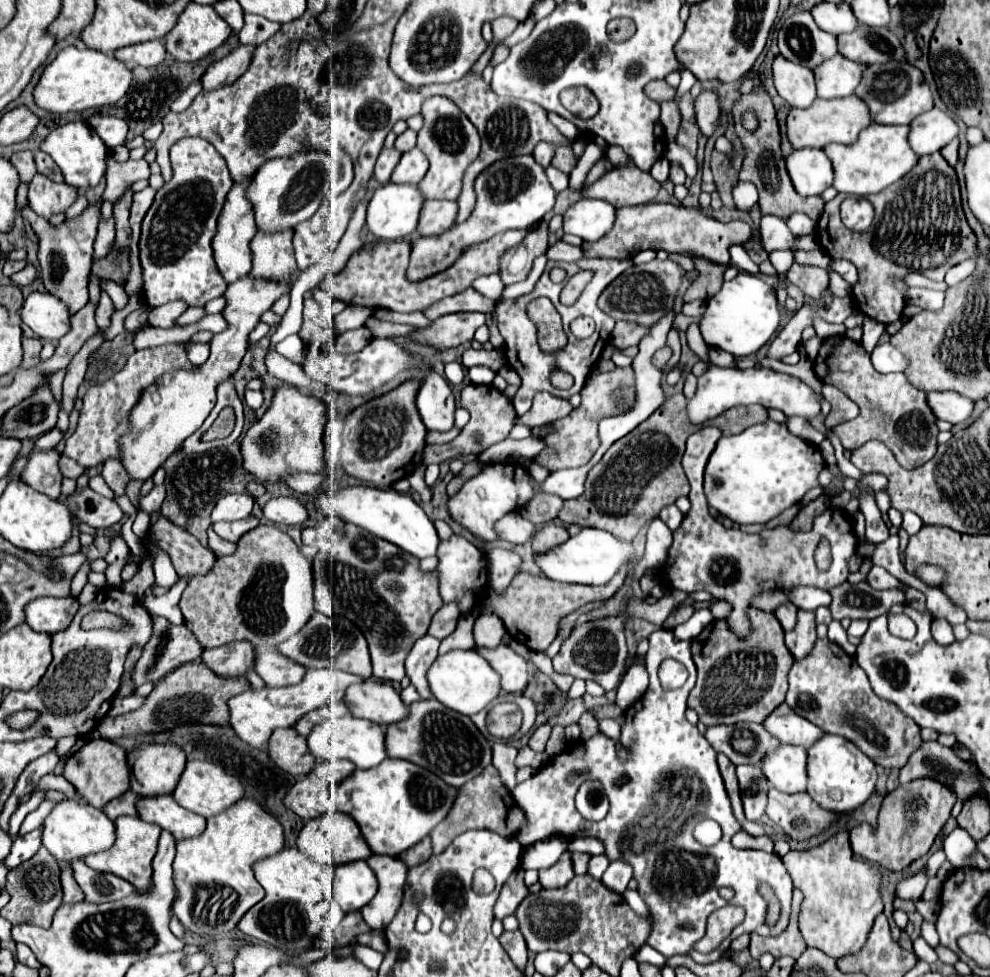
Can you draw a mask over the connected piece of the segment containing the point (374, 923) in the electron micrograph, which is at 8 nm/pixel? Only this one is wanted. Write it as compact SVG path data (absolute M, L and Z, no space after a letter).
M372 854L366 862L378 878L378 892L362 908L362 916L372 930L384 930L396 914L398 902L402 902L402 886L408 866L400 858L378 854Z

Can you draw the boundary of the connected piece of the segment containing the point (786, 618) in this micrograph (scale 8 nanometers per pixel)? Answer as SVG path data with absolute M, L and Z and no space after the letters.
M792 602L780 604L780 606L774 610L776 618L780 620L780 624L782 624L782 628L784 628L786 632L788 632L790 628L794 628L794 624L796 624L796 612L798 612L798 608L796 608Z

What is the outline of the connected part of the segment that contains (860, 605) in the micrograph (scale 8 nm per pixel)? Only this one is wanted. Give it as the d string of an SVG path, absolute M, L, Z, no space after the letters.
M848 580L830 588L830 612L832 620L842 620L842 618L876 618L882 614L888 614L890 606L894 604L904 604L906 596L902 590L872 590L866 582L850 584Z

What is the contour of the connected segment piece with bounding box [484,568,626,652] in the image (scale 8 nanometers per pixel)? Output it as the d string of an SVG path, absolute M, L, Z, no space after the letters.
M620 568L618 576L614 576L604 586L582 586L582 584L552 582L542 576L532 576L532 574L520 572L514 576L510 586L502 594L488 590L488 594L484 598L484 606L492 608L492 612L496 612L496 616L504 622L508 634L514 636L514 640L524 644L528 650L544 652L554 642L556 626L562 616L578 610L584 604L610 598L624 584L624 578L626 578L626 568Z

